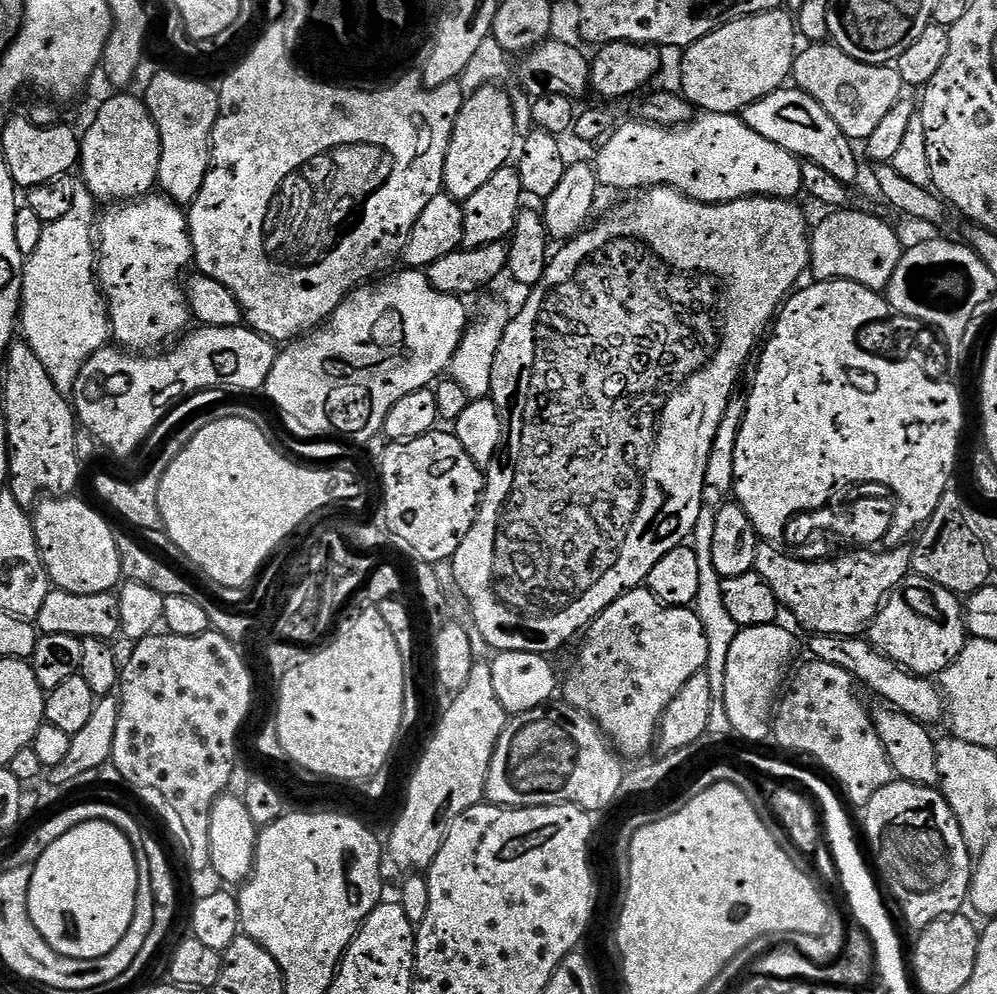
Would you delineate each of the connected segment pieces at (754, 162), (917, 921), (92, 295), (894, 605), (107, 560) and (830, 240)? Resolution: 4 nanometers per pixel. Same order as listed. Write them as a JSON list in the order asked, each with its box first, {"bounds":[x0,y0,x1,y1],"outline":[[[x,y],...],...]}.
[{"bounds":[594,112,802,204],"outline":[[[704,112],[674,128],[649,124],[639,118],[621,123],[600,146],[594,167],[597,183],[618,190],[643,190],[645,188],[677,188],[690,200],[700,204],[725,204],[731,200],[744,200],[747,196],[773,196],[791,200],[802,192],[802,163],[790,150],[766,142],[762,134],[754,134],[739,115],[731,112]]]},{"bounds":[862,778,974,930],"outline":[[[896,778],[891,784],[882,786],[882,790],[878,790],[874,798],[870,798],[870,802],[863,805],[862,812],[864,812],[864,836],[868,839],[867,851],[870,853],[871,863],[886,892],[888,887],[887,895],[889,897],[892,895],[896,899],[905,922],[913,930],[930,926],[930,922],[943,916],[955,916],[963,909],[960,908],[963,904],[969,903],[974,856],[968,852],[958,818],[947,804],[947,799],[939,787],[911,784]]]},{"bounds":[22,182,112,394],"outline":[[[83,182],[78,183],[78,191],[74,194],[74,206],[62,218],[58,218],[58,222],[50,222],[45,224],[42,230],[42,239],[39,240],[34,254],[30,254],[24,261],[24,298],[22,301],[22,336],[30,346],[30,350],[34,350],[34,354],[38,354],[42,366],[46,366],[46,374],[50,374],[50,378],[54,382],[54,386],[58,386],[58,390],[65,394],[71,394],[74,390],[74,382],[78,378],[78,374],[82,370],[82,366],[93,354],[99,349],[105,347],[109,343],[112,336],[112,324],[108,320],[108,303],[104,300],[104,293],[100,291],[100,281],[96,279],[96,257],[98,255],[98,240],[94,235],[94,229],[98,224],[98,201],[93,196],[92,191],[85,186]]]},{"bounds":[866,574,966,677],"outline":[[[915,574],[904,577],[866,629],[866,639],[899,668],[915,676],[939,677],[962,654],[966,629],[961,597]]]},{"bounds":[32,498,121,594],"outline":[[[44,498],[35,505],[32,525],[44,569],[59,591],[102,594],[121,583],[116,532],[90,505],[77,498]]]},{"bounds":[810,210,902,293],"outline":[[[832,210],[810,232],[810,272],[817,281],[849,280],[883,293],[902,255],[896,232],[884,220],[868,212]]]}]

